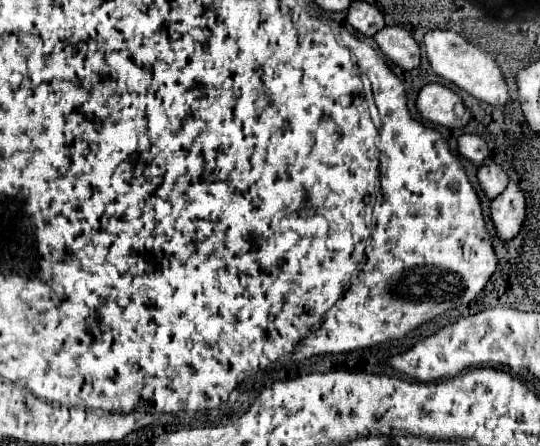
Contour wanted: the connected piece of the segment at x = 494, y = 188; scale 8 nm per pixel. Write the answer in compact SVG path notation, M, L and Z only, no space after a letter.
M492 163L492 165L482 165L482 167L478 169L476 177L478 177L478 183L480 183L486 199L498 197L498 195L506 189L506 185L508 185L506 173L502 171L502 167L498 167L498 165L494 165L494 163Z

